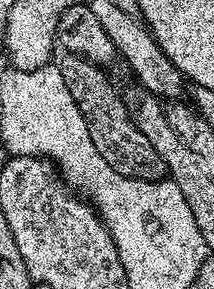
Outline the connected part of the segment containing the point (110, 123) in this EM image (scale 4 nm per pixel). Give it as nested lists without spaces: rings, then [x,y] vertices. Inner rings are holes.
[[[64,54],[62,58],[63,60],[58,60],[58,69],[73,95],[73,100],[81,109],[81,116],[85,117],[89,134],[101,156],[105,157],[117,173],[124,174],[125,177],[149,182],[168,178],[165,161],[157,157],[157,149],[153,149],[153,145],[149,145],[149,140],[145,138],[145,133],[137,129],[120,88],[117,89],[111,84],[110,77],[106,75],[107,71],[81,56]]]

